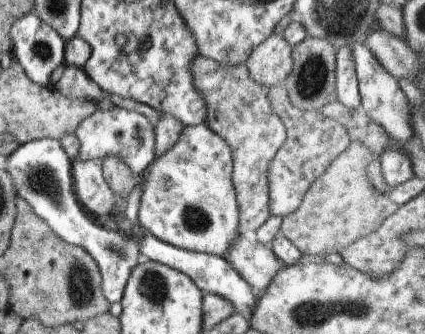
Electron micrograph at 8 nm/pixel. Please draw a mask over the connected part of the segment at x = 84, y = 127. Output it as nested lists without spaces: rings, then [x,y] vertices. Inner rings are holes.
[[[115,105],[111,110],[96,109],[92,116],[82,120],[74,134],[79,140],[78,159],[84,161],[114,156],[124,162],[136,178],[155,156],[155,134],[149,120],[144,115]]]

